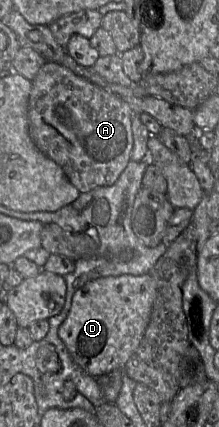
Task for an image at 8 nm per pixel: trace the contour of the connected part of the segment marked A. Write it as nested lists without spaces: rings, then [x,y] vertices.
[[[45,62],[31,82],[29,134],[37,148],[62,168],[80,193],[113,185],[131,160],[134,146],[130,105],[56,62]]]

